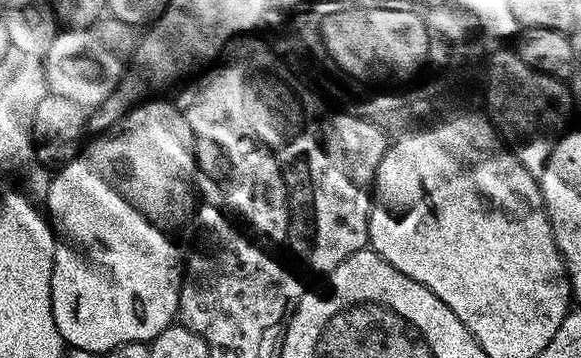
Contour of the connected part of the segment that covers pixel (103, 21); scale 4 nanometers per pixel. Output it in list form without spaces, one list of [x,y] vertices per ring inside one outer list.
[[[107,16],[101,17],[99,22],[90,24],[86,28],[64,28],[59,31],[54,40],[50,52],[42,59],[44,63],[44,83],[48,86],[48,93],[54,96],[62,96],[65,100],[72,100],[74,104],[85,108],[95,108],[106,100],[120,86],[128,68],[133,54],[136,52],[138,34],[133,27],[122,24],[118,20]]]

